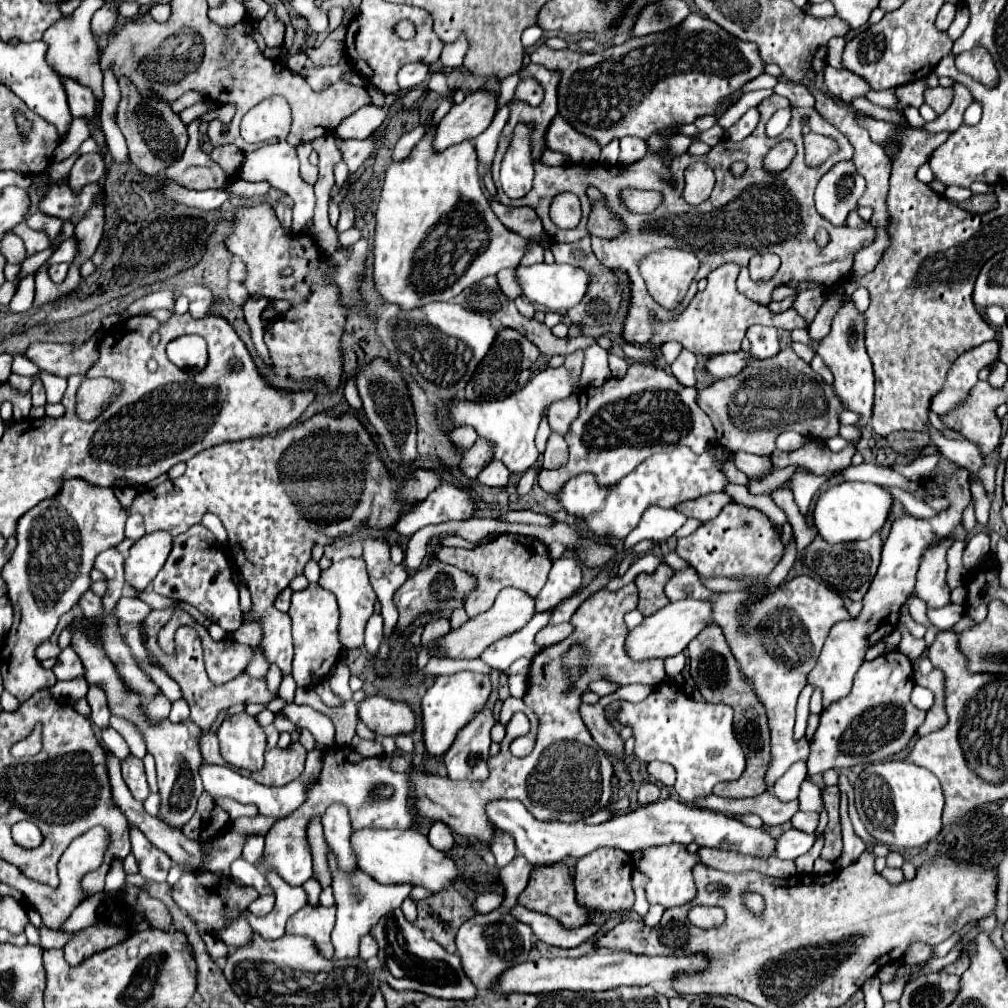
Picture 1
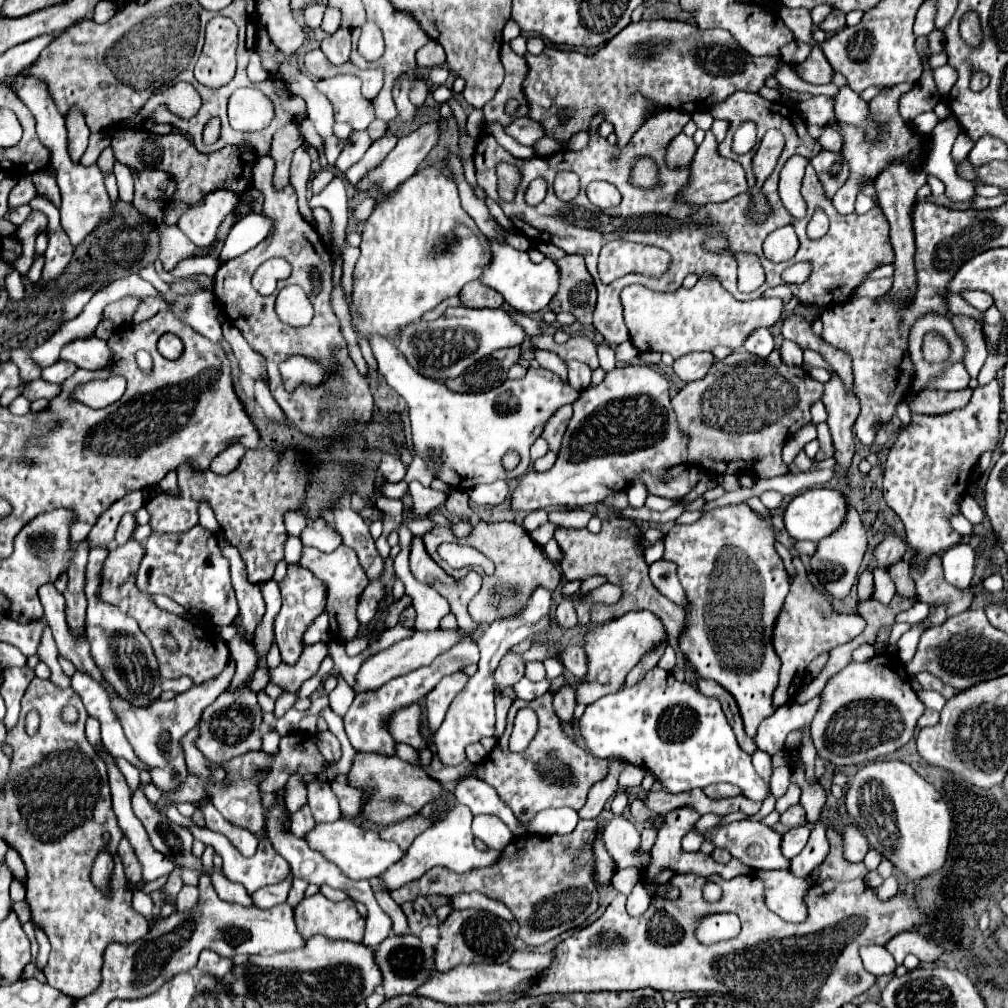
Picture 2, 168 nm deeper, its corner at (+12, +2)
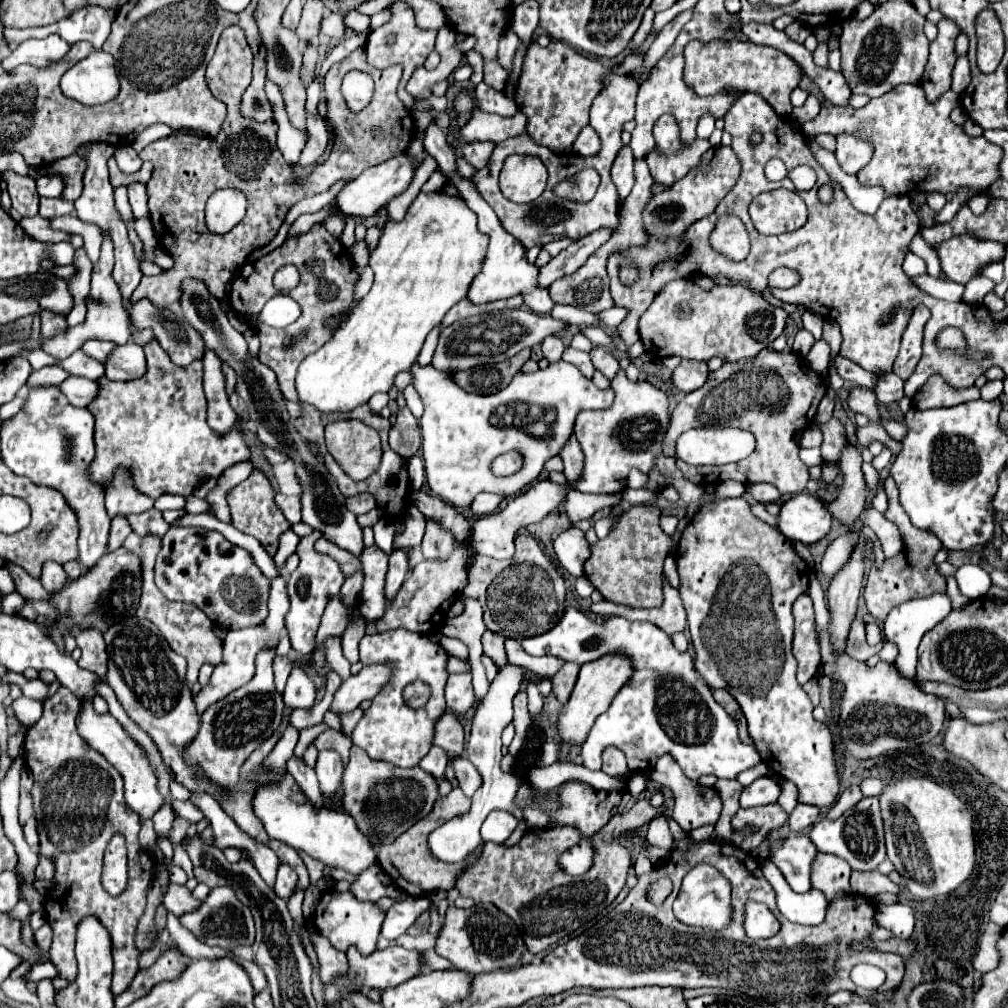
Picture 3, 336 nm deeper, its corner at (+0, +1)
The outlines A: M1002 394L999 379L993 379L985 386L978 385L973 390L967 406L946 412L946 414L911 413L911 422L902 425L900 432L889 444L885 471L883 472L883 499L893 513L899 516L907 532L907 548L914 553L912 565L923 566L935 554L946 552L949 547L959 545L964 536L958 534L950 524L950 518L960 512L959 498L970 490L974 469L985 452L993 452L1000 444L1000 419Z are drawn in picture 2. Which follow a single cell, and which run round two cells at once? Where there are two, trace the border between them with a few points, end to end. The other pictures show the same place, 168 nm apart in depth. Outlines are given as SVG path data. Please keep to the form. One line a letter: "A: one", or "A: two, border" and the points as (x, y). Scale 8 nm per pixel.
A: one

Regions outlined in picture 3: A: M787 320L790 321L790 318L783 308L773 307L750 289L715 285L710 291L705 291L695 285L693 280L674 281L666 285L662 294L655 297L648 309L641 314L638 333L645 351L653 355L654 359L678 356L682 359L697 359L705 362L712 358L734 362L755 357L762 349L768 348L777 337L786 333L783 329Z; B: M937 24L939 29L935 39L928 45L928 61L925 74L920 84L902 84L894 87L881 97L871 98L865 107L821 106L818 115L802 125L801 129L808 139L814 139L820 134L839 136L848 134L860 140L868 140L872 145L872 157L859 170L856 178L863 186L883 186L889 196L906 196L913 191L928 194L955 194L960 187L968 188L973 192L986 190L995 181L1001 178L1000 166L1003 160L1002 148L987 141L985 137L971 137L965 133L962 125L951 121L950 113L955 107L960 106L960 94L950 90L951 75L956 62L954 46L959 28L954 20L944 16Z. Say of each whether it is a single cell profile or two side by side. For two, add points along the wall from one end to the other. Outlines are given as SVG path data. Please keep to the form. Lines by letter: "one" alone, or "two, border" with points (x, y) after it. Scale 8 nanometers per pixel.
A: one
B: two, border (920, 84), (924, 97), (931, 102), (936, 101), (949, 90)

